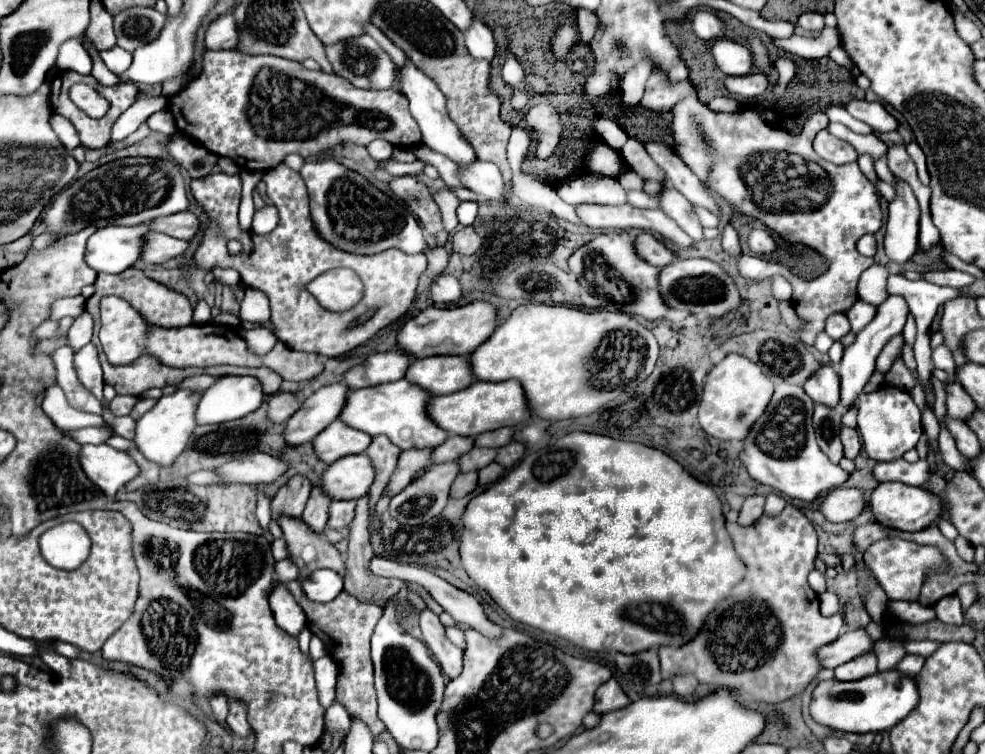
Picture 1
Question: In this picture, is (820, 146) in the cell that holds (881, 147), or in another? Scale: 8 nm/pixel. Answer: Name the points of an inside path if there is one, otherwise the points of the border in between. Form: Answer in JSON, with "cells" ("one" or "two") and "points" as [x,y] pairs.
{"cells":"two","points":[[827,128],[833,136],[851,144],[857,151],[858,157]]}

